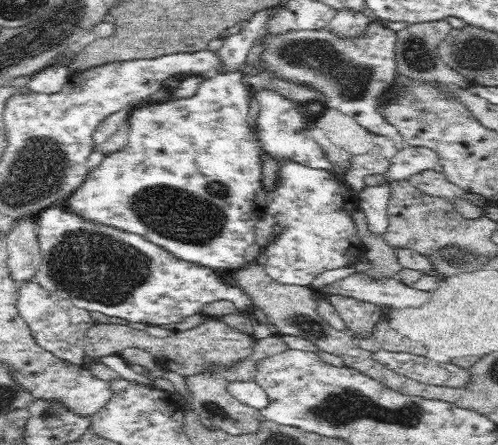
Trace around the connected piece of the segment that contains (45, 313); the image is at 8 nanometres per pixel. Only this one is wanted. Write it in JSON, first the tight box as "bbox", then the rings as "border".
{"bbox":[18,278,94,366],"border":[[[32,278],[18,282],[18,285],[18,315],[29,326],[36,344],[64,361],[75,366],[84,366],[82,362],[82,356],[86,355],[83,348],[84,338],[94,324],[89,312],[74,307],[70,301],[56,296],[53,292],[44,290]]]}

